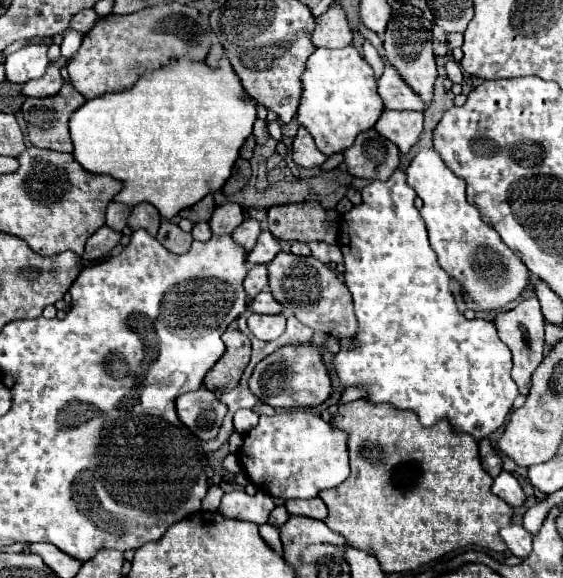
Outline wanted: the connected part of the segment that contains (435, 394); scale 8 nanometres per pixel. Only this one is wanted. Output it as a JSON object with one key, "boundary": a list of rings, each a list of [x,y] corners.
{"boundary":[[[395,171],[391,175],[389,181],[371,181],[367,187],[363,187],[361,191],[363,195],[363,203],[353,207],[347,215],[343,215],[343,221],[341,221],[341,229],[339,229],[339,239],[337,239],[337,245],[341,247],[341,253],[343,253],[343,259],[345,259],[345,285],[349,287],[351,295],[353,295],[353,303],[355,303],[355,315],[357,315],[357,321],[359,321],[359,333],[355,335],[357,337],[357,345],[349,351],[339,351],[333,359],[333,365],[335,365],[335,371],[343,383],[343,387],[351,387],[351,385],[363,385],[367,389],[367,399],[373,401],[373,403],[391,403],[393,407],[397,409],[409,409],[409,411],[415,411],[421,425],[425,427],[431,427],[435,423],[439,423],[441,419],[449,419],[451,425],[461,431],[461,433],[469,433],[473,435],[477,441],[491,435],[493,431],[497,431],[503,423],[505,423],[505,417],[507,413],[511,411],[511,405],[515,401],[515,397],[519,395],[517,393],[517,385],[515,381],[511,379],[511,351],[509,347],[499,339],[497,335],[497,329],[493,323],[489,321],[483,321],[483,319],[465,319],[459,311],[457,311],[457,305],[455,305],[455,299],[449,291],[449,275],[439,267],[437,263],[437,255],[435,251],[431,249],[429,245],[429,239],[427,239],[427,229],[425,229],[425,223],[419,215],[419,211],[415,209],[413,201],[415,201],[415,191],[413,187],[407,183],[407,175],[403,171]]]}

